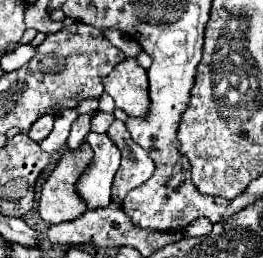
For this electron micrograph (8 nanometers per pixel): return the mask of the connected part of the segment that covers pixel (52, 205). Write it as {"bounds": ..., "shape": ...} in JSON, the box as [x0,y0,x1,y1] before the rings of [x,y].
{"bounds":[39,142,91,224],"shape":[[[83,142],[75,152],[63,150],[55,170],[41,188],[39,214],[47,224],[69,222],[85,212],[85,202],[75,192],[75,182],[89,162],[91,146],[87,142]]]}

